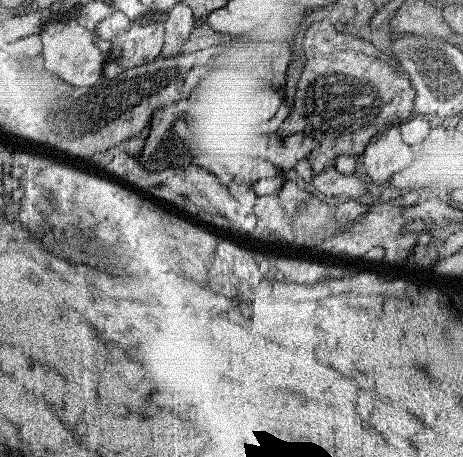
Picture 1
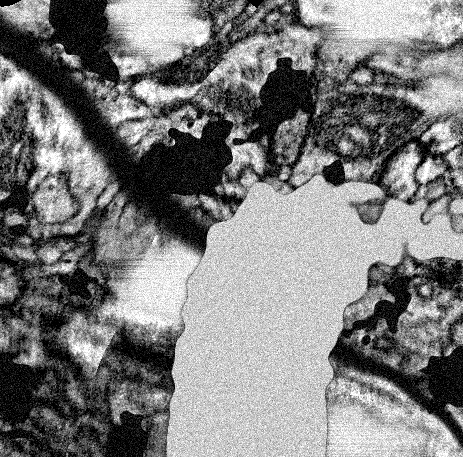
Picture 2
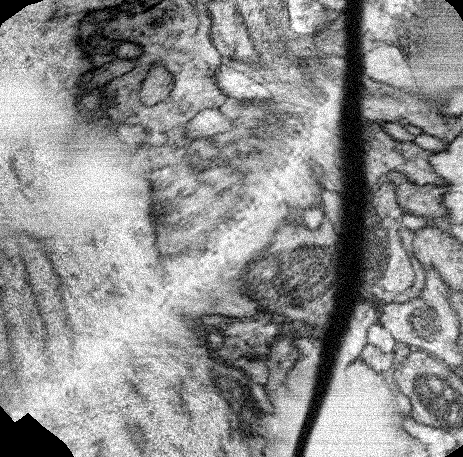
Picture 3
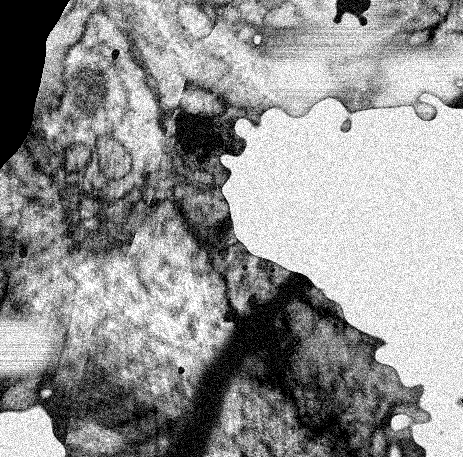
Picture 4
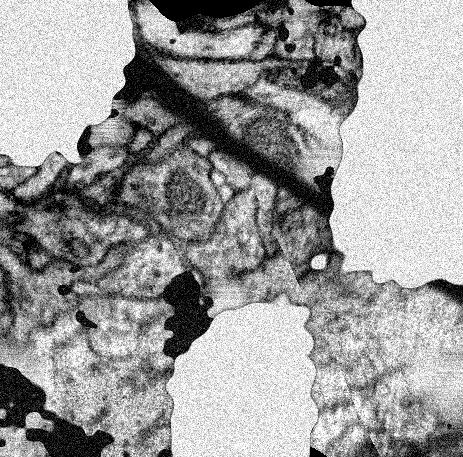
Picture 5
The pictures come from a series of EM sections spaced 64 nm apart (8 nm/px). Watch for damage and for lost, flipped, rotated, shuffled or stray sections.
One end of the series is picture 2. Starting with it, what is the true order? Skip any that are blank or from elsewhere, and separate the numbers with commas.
2, 4, 3, 5, 1

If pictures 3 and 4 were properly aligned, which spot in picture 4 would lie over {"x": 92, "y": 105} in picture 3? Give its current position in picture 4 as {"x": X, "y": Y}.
{"x": 82, "y": 201}

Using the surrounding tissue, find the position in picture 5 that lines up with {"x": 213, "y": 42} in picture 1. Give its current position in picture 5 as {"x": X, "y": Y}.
{"x": 247, "y": 58}

